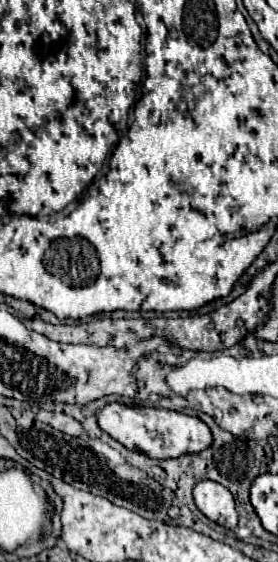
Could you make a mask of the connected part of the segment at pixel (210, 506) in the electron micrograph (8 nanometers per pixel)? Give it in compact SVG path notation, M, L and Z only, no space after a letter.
M200 481L194 487L196 507L214 523L234 529L238 525L238 513L232 493L216 481Z

